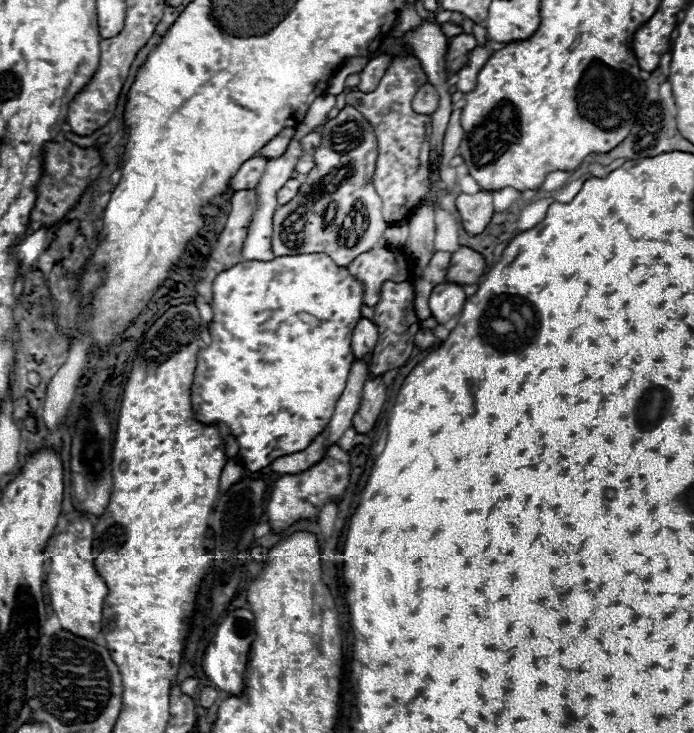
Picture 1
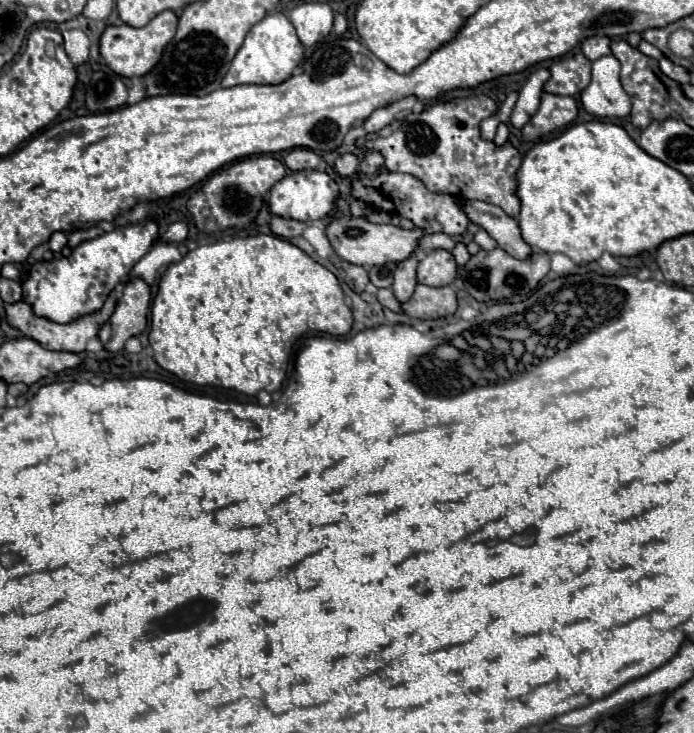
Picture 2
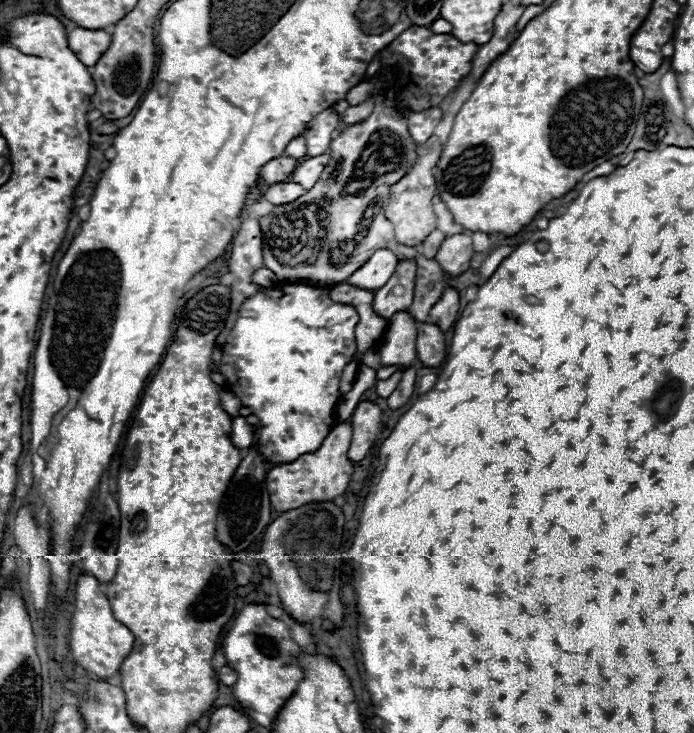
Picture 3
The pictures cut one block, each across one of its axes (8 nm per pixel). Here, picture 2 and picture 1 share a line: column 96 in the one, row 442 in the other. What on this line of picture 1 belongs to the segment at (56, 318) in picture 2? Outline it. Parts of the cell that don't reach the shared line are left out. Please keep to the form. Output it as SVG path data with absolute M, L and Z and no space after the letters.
M320 252L312 254L294 254L294 256L280 256L268 262L240 262L232 266L230 270L224 270L216 276L214 280L214 298L212 298L212 310L214 310L214 320L212 320L212 344L206 350L198 352L198 368L196 368L196 378L192 386L192 408L196 414L196 420L202 424L226 424L230 434L236 438L240 446L240 458L244 466L252 472L262 470L268 466L272 460L304 450L326 426L328 420L334 412L336 400L340 398L346 378L354 360L354 352L350 346L352 330L360 320L360 308L362 308L362 284L348 272L348 268L340 268L330 256L324 256Z

